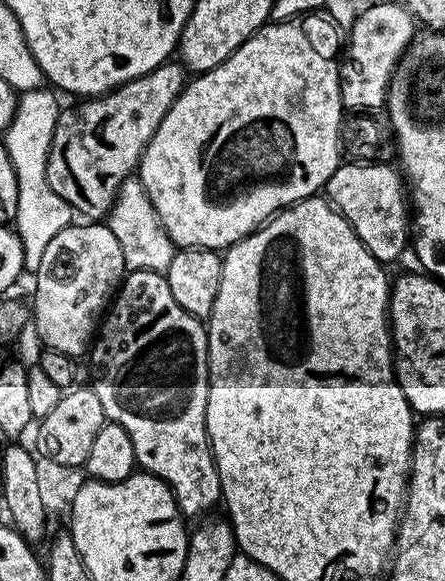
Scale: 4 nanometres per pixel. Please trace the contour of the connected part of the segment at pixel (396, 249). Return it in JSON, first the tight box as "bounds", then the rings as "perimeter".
{"bounds":[324,161,410,263],"perimeter":[[[348,161],[334,171],[324,188],[327,200],[350,222],[370,255],[382,263],[398,260],[410,245],[410,193],[405,178],[392,167]]]}

